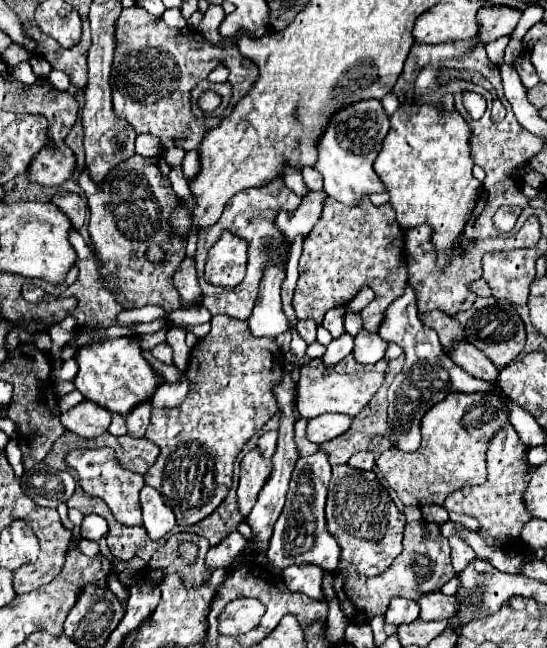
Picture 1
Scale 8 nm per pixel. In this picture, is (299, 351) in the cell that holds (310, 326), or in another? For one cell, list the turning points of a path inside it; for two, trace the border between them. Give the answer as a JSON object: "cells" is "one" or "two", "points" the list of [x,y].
{"cells":"two","points":[[292,328],[297,330],[297,332],[301,335],[301,337],[306,341],[308,345]]}

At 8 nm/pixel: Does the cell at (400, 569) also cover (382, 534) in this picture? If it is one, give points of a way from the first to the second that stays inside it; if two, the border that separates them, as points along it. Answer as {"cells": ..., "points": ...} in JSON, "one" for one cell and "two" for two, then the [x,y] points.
{"cells":"two","points":[[340,563],[349,565],[362,577],[380,575],[402,553],[402,539],[405,524],[407,523]]}

